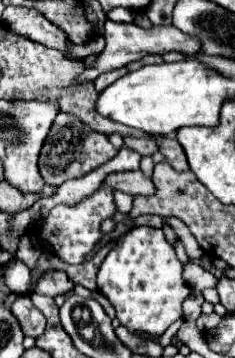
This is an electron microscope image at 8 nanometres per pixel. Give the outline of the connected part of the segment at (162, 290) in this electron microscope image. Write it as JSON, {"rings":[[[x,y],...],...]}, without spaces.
{"rings":[[[138,226],[122,236],[100,264],[98,290],[112,302],[122,326],[132,334],[148,334],[154,340],[182,318],[182,302],[192,292],[182,278],[182,270],[184,266],[162,230]]]}

